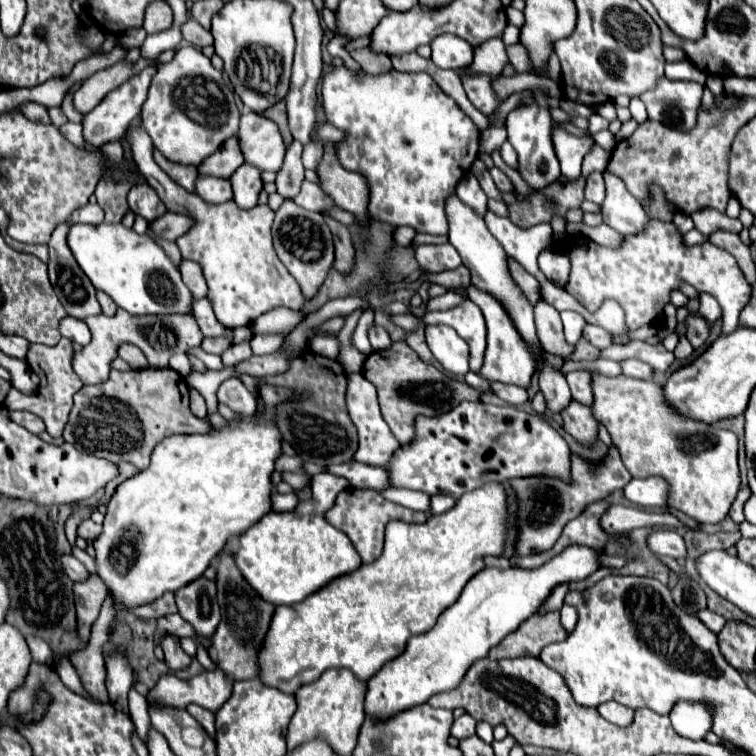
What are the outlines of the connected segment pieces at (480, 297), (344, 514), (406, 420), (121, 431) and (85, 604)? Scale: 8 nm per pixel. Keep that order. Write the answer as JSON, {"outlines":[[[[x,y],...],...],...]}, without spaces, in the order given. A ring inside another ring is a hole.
{"outlines":[[[[470,286],[466,290],[468,290],[468,298],[480,306],[488,326],[488,348],[486,348],[484,364],[478,374],[490,384],[502,382],[502,384],[516,384],[516,386],[528,388],[536,368],[530,352],[526,352],[526,348],[522,348],[522,340],[518,340],[518,332],[514,332],[514,324],[510,324],[510,318],[506,316],[506,312],[502,312],[502,306],[498,306],[498,300],[494,300],[490,294],[478,292],[476,288],[470,288]]],[[[348,488],[348,490],[342,490],[332,508],[324,514],[324,518],[338,530],[342,530],[354,544],[356,552],[360,554],[362,562],[372,562],[376,560],[380,554],[382,554],[382,548],[384,548],[384,528],[390,520],[402,520],[402,522],[426,522],[428,514],[426,512],[416,512],[416,510],[410,510],[406,506],[400,506],[400,504],[394,504],[394,502],[388,502],[384,500],[378,492],[374,490],[356,490],[356,488]]],[[[394,342],[390,348],[372,352],[368,360],[378,360],[378,390],[380,390],[380,410],[398,442],[414,438],[414,416],[418,414],[442,414],[460,404],[462,400],[478,400],[480,392],[464,382],[456,382],[436,370],[432,364],[420,360],[420,356],[406,344]]],[[[144,368],[144,370],[128,370],[118,372],[112,370],[110,378],[102,384],[94,386],[82,386],[74,396],[74,408],[70,412],[70,420],[64,428],[64,440],[74,444],[78,450],[90,452],[92,456],[114,460],[114,462],[132,462],[138,470],[148,468],[150,454],[156,448],[158,442],[162,442],[166,436],[172,434],[208,434],[214,426],[208,420],[196,418],[188,408],[188,386],[184,378],[170,370],[156,370],[156,368]]],[[[88,574],[84,582],[74,584],[74,604],[76,604],[76,624],[82,642],[90,638],[90,628],[100,614],[102,602],[106,600],[106,586],[96,574]]]]}

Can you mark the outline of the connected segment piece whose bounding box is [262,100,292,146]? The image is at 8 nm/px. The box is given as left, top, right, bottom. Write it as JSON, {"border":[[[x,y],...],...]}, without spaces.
{"border":[[[280,100],[280,102],[278,102],[276,106],[272,106],[270,110],[264,110],[264,112],[262,112],[262,116],[270,118],[270,120],[274,120],[274,122],[278,124],[280,134],[282,134],[282,138],[284,138],[284,144],[286,144],[286,146],[290,146],[290,142],[292,142],[292,134],[290,134],[290,130],[288,130],[288,120],[286,120],[286,104]]]}

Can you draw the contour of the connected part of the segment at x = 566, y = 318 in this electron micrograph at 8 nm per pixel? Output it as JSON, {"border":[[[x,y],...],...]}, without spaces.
{"border":[[[562,312],[562,322],[564,322],[564,336],[568,344],[576,344],[578,338],[582,336],[582,328],[586,320],[578,312]]]}

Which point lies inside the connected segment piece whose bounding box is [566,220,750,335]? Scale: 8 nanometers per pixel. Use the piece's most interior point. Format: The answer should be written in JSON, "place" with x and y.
{"place":[640,274]}

